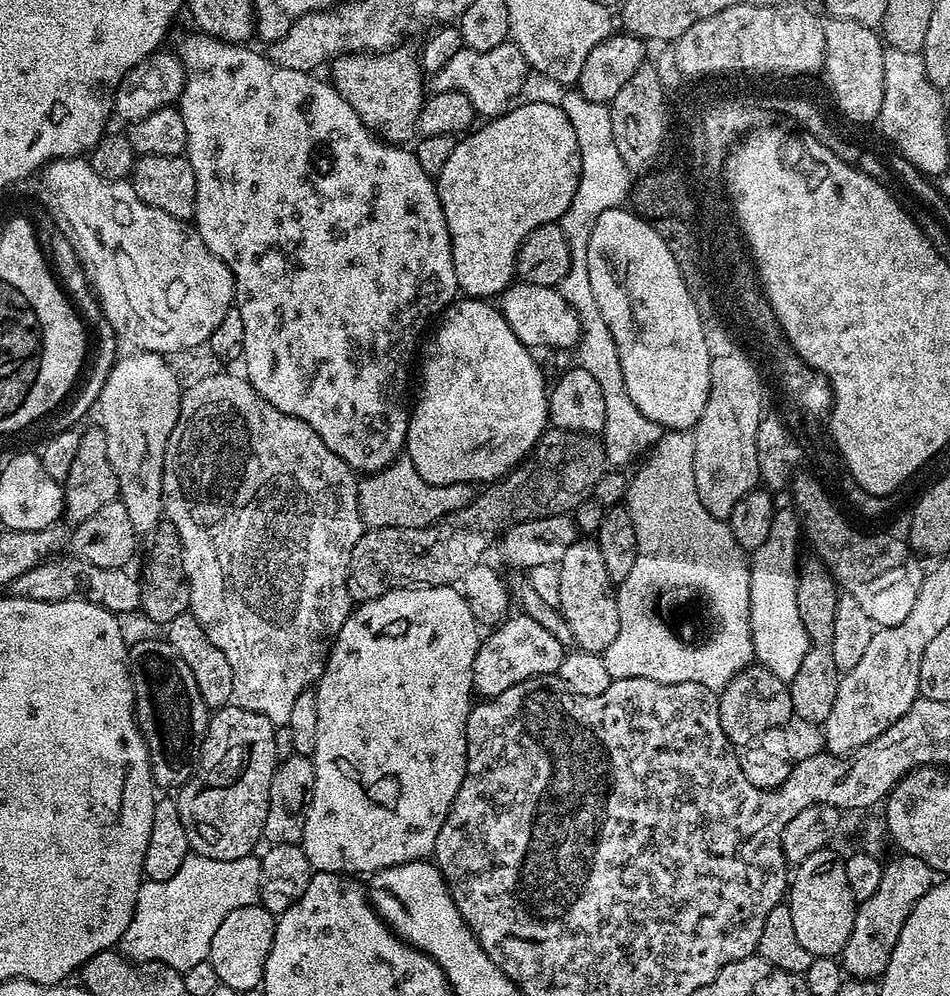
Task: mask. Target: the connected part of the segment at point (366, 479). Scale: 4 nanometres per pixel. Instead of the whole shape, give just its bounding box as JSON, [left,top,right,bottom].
[358,458,474,528]

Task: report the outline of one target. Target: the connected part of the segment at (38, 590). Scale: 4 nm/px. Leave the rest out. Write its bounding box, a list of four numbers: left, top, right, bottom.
[7,554,141,614]

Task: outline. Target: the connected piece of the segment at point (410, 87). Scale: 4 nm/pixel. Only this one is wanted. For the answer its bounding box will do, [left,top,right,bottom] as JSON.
[330,46,426,146]

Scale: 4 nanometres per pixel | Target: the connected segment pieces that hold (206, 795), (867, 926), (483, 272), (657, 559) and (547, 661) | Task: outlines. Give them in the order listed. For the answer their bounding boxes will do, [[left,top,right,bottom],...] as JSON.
[[174,702,278,860],[842,855,934,980],[435,100,582,298],[602,431,755,690],[472,614,566,698]]

